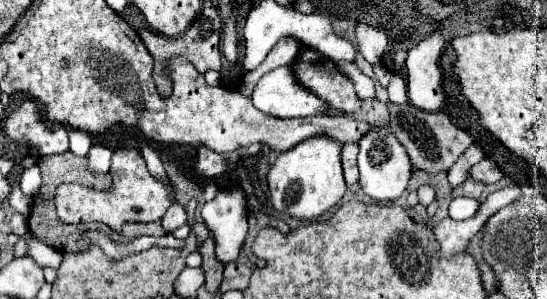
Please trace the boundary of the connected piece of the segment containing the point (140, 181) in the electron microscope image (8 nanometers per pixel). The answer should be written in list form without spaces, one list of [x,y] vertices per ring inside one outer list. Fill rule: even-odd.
[[[117,149],[113,153],[109,173],[113,177],[113,185],[109,191],[97,191],[77,183],[59,185],[55,191],[57,217],[63,223],[75,223],[75,225],[97,221],[121,233],[125,223],[149,223],[161,219],[167,207],[175,203],[175,195],[171,193],[171,189],[149,175],[143,157],[135,149]]]

